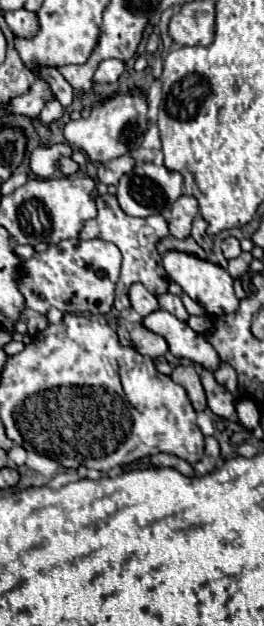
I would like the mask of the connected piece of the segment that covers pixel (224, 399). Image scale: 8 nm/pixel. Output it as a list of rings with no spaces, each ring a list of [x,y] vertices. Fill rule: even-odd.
[[[202,370],[200,372],[200,380],[208,398],[208,408],[222,418],[232,418],[234,416],[234,394],[224,390],[224,386],[220,386],[214,378],[210,370]]]

